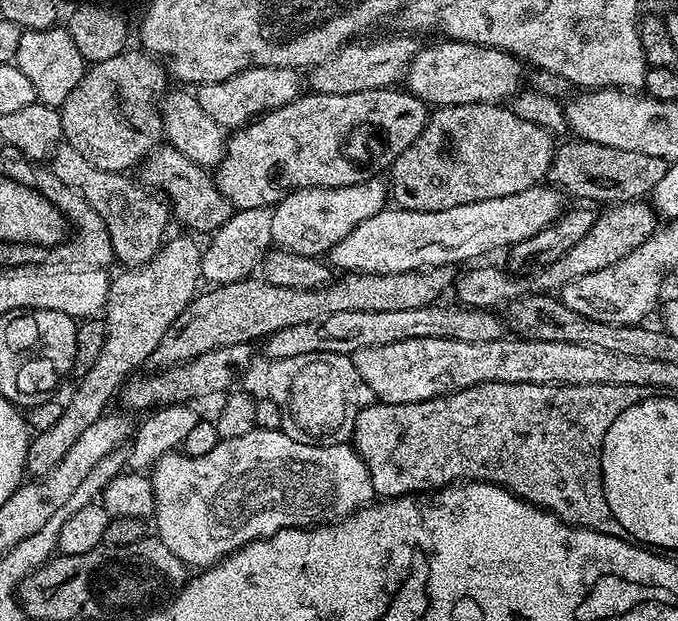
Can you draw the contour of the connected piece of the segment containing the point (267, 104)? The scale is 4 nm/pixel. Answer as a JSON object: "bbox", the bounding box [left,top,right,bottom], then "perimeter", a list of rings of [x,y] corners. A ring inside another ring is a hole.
{"bbox":[198,66,302,130],"perimeter":[[[258,66],[242,70],[223,80],[221,84],[199,85],[198,97],[202,108],[214,118],[214,122],[225,130],[239,130],[265,113],[286,106],[301,92],[302,76],[297,69]]]}

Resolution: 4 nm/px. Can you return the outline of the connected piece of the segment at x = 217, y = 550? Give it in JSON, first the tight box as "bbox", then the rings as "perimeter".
{"bbox":[150,428,374,570],"perimeter":[[[251,428],[246,434],[238,438],[230,438],[217,442],[214,450],[210,454],[201,456],[190,456],[183,451],[177,450],[167,452],[156,464],[150,469],[150,479],[152,489],[156,498],[156,511],[154,521],[156,520],[155,535],[170,550],[170,554],[177,556],[186,566],[192,564],[196,570],[211,568],[213,564],[219,564],[231,554],[237,552],[240,548],[245,548],[250,542],[255,540],[264,540],[267,536],[278,534],[287,528],[311,528],[321,524],[331,524],[335,521],[344,519],[345,516],[351,516],[359,508],[366,508],[374,500],[374,489],[372,487],[372,476],[364,464],[363,458],[356,453],[356,449],[348,444],[307,444],[306,442],[294,442],[283,430],[266,430],[265,428]]]}

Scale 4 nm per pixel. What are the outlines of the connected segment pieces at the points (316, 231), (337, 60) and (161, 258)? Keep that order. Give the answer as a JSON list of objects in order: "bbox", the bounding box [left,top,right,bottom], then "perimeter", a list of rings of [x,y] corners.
[{"bbox":[271,178,386,257],"perimeter":[[[373,178],[362,184],[345,188],[299,188],[272,208],[273,234],[271,239],[280,243],[281,249],[302,256],[323,257],[357,228],[361,222],[384,211],[386,184],[383,179]]]},{"bbox":[306,34,418,94],"perimeter":[[[399,34],[400,36],[392,36],[389,40],[376,40],[373,44],[360,44],[364,42],[353,42],[345,44],[339,52],[335,52],[330,58],[326,58],[326,62],[317,64],[315,68],[311,69],[306,76],[306,84],[311,91],[321,92],[322,94],[358,94],[362,90],[378,90],[379,88],[391,88],[397,83],[396,79],[403,77],[408,70],[408,63],[415,58],[418,51],[418,43],[416,44],[417,37],[412,34]]]},{"bbox":[102,234,203,381],"perimeter":[[[184,234],[188,236],[176,236],[173,238],[165,239],[164,246],[161,248],[160,253],[158,253],[154,259],[146,264],[140,264],[137,268],[125,267],[124,272],[120,272],[117,276],[113,275],[111,277],[112,285],[110,286],[110,290],[108,291],[108,300],[104,304],[104,310],[102,313],[102,319],[104,325],[106,326],[106,342],[109,346],[114,346],[116,344],[116,352],[117,356],[110,360],[113,370],[116,371],[116,376],[120,376],[123,380],[127,381],[129,377],[131,377],[131,372],[135,370],[135,368],[140,368],[143,364],[147,365],[149,361],[151,361],[152,355],[154,354],[154,350],[158,346],[158,342],[162,342],[162,334],[166,334],[166,330],[170,330],[170,326],[174,322],[174,318],[178,318],[178,314],[182,314],[182,310],[186,310],[186,306],[189,302],[193,300],[198,294],[198,289],[201,287],[199,284],[202,284],[201,272],[203,270],[203,251],[202,244],[199,244],[197,237],[192,234]]]}]

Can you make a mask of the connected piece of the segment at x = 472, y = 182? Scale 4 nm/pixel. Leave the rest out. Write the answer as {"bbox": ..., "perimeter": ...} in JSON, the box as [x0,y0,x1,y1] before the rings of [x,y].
{"bbox":[390,103,558,212],"perimeter":[[[503,103],[498,104],[446,104],[437,107],[428,117],[428,125],[418,134],[418,138],[410,145],[394,163],[390,169],[390,196],[397,205],[406,210],[415,212],[433,212],[434,210],[446,210],[450,206],[462,206],[466,202],[482,202],[490,198],[506,198],[510,194],[518,194],[527,188],[535,188],[547,177],[552,159],[558,147],[553,133],[547,132],[542,126],[536,126],[534,122],[528,122],[526,118],[518,118],[518,114],[511,107]]]}

